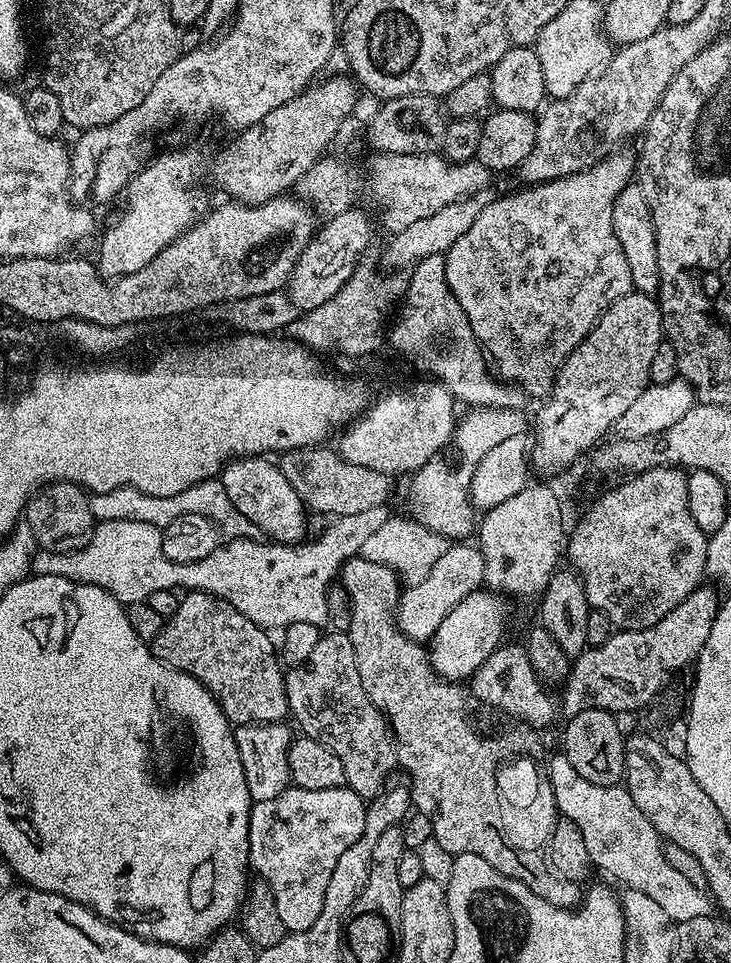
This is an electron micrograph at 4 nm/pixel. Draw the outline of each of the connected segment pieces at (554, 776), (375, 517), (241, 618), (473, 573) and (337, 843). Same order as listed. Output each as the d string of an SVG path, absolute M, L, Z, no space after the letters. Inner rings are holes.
M558 752L550 760L546 776L554 788L554 802L565 819L574 821L582 831L587 853L595 867L608 872L624 882L624 886L636 889L657 902L675 923L709 915L711 897L696 888L683 875L668 864L663 841L653 824L638 809L633 796L625 787L594 786L577 773L564 753Z
M387 507L361 510L359 514L337 516L320 540L295 546L252 539L252 616L270 622L270 630L282 630L287 624L301 620L327 625L328 600L324 591L343 567L345 560L359 556L362 545L390 519Z
M192 590L181 599L178 610L165 619L163 628L150 641L150 647L157 660L194 677L218 701L229 724L275 724L283 721L289 710L282 661L277 645L268 636L271 635L265 629L250 622L250 618L230 606L230 602L211 596L209 592Z
M471 542L453 543L434 562L434 570L422 578L422 582L409 584L401 591L400 601L396 604L395 617L396 625L403 630L412 640L421 642L431 641L432 636L438 630L438 625L442 623L442 618L466 598L466 594L481 591L484 584L484 555L479 547Z
M289 786L285 788L282 794L278 794L274 798L258 800L251 805L248 813L248 859L250 868L259 879L264 880L270 886L270 890L274 894L274 902L278 902L278 914L288 932L301 932L310 926L314 926L318 914L322 914L322 902L326 902L326 886L330 882L330 874L334 874L334 866L338 866L338 858L342 858L342 854L346 854L346 850L350 850L354 846L354 842L358 842L363 830L365 809L365 800L347 786L331 788L330 790L302 790L295 786Z

